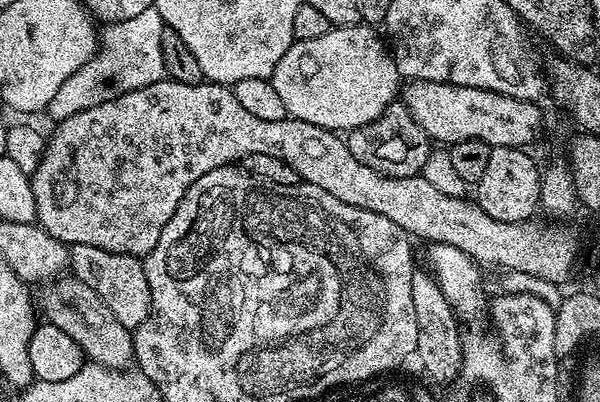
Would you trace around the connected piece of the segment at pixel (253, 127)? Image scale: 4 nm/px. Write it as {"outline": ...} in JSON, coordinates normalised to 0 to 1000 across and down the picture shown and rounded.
{"outline":[[[275,194],[242,219],[223,224],[217,234],[203,234],[195,249],[170,254],[163,264],[150,264],[143,274],[98,301],[88,318],[93,321],[88,323],[87,338],[83,328],[78,341],[70,393],[50,435],[53,470],[57,473],[57,502],[60,505],[60,545],[67,565],[78,572],[92,597],[100,597],[115,612],[142,607],[143,612],[163,612],[163,622],[177,622],[190,632],[210,632],[228,642],[243,639],[250,632],[250,622],[257,622],[263,592],[270,592],[270,572],[277,562],[277,552],[283,552],[290,522],[297,522],[297,502],[303,502],[310,473],[317,463],[323,463],[323,453],[330,453],[330,443],[337,443],[337,433],[350,433],[350,423],[358,418],[378,418],[392,410],[395,403],[408,398],[412,388],[422,388],[423,383],[457,383],[457,393],[470,393],[470,403],[477,403],[477,413],[490,413],[490,423],[500,435],[505,455],[530,463],[537,473],[543,473],[543,483],[557,483],[557,493],[570,493],[570,502],[583,502],[583,512],[597,512],[607,522],[623,522],[630,532],[637,532],[640,542],[650,542],[650,552],[657,552],[660,562],[670,562],[670,572],[695,600],[700,595],[707,597],[705,602],[763,612],[763,622],[770,622],[802,662],[827,659],[847,667],[850,674],[868,674],[872,682],[890,684],[933,711],[940,706],[938,697],[952,682],[953,664],[960,657],[960,587],[950,570],[938,567],[933,560],[938,555],[893,557],[895,552],[887,547],[872,547],[867,557],[830,552],[830,542],[817,542],[817,532],[810,532],[810,522],[803,522],[800,510],[785,495],[737,483],[737,473],[730,473],[725,463],[717,463],[717,453],[710,453],[705,433],[663,443],[662,438],[645,438],[630,423],[617,423],[617,413],[597,403],[597,393],[590,393],[590,383],[583,383],[580,351],[572,336],[543,323],[537,313],[523,313],[517,303],[503,303],[485,294],[475,294],[463,303],[443,303],[443,294],[430,294],[423,284],[417,284],[417,274],[410,274],[403,264],[403,254],[397,254],[392,226],[372,209],[355,209],[352,204],[312,209],[310,204]]]}

